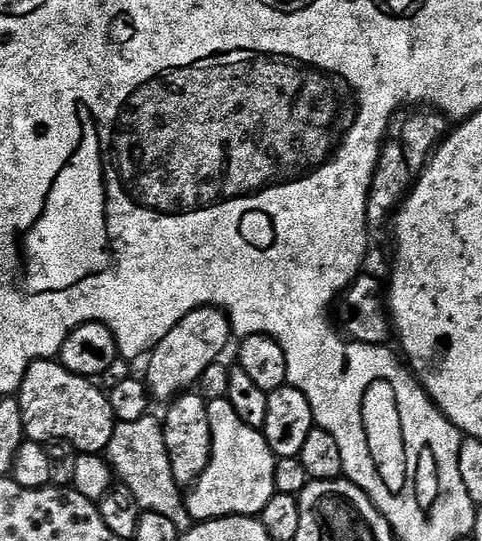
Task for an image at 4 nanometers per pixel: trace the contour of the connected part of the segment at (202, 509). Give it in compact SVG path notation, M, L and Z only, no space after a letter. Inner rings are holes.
M212 399L207 404L211 426L211 460L199 480L186 492L190 518L195 521L229 517L230 515L262 516L265 505L277 494L275 464L277 456L267 444L267 438L257 427L245 425L237 417L230 401Z

